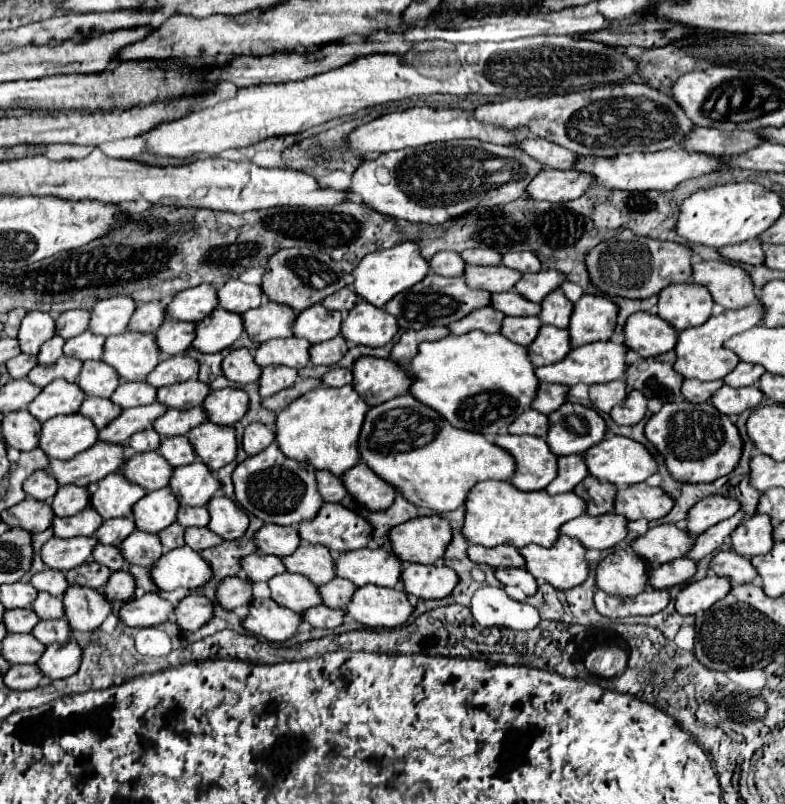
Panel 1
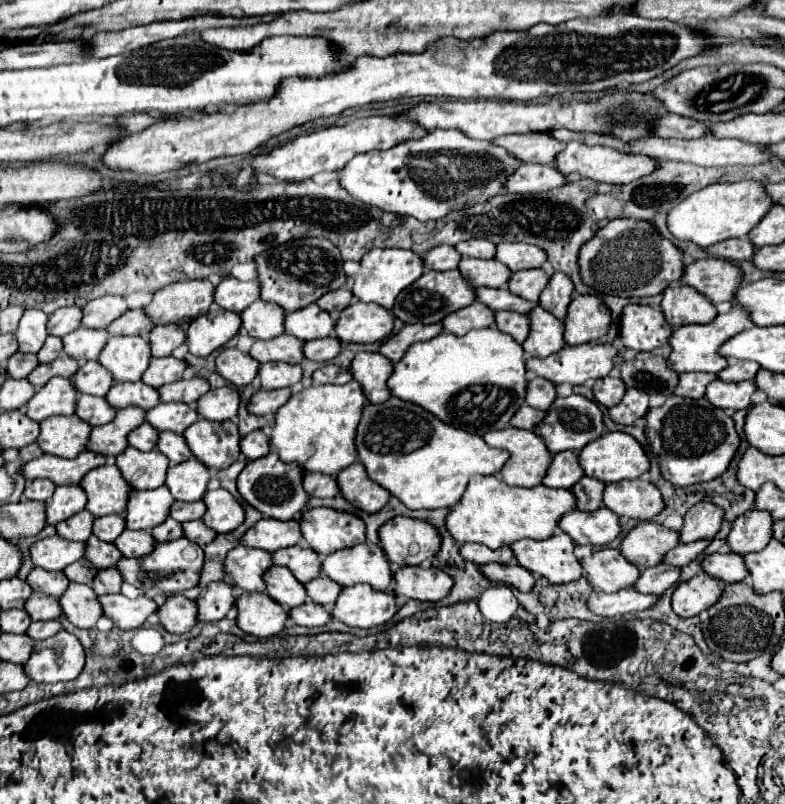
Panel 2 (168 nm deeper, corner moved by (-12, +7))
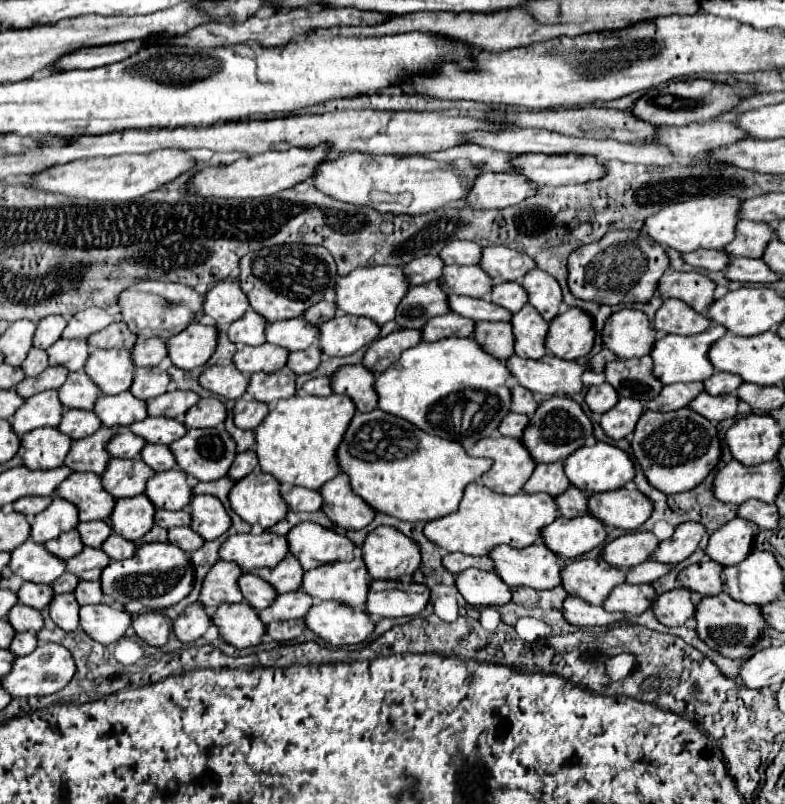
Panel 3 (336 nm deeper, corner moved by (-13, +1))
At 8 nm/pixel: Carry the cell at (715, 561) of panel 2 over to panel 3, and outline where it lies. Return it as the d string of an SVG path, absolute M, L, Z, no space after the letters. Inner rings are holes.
M700 561L690 567L684 567L678 573L676 581L692 593L708 597L718 595L722 591L722 581L718 573L722 573L722 565L714 565L714 561Z

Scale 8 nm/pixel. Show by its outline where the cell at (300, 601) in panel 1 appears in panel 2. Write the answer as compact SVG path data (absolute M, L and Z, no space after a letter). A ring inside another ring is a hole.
M271 567L265 573L267 583L267 595L273 597L273 601L293 609L307 601L305 585L293 577L293 573L287 567Z

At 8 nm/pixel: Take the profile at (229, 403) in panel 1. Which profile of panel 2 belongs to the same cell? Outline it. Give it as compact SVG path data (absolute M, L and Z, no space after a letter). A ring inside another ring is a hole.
M221 387L221 389L207 391L199 399L197 411L205 419L211 419L211 421L227 421L227 419L235 419L237 417L239 403L241 403L239 391L235 391L233 387Z

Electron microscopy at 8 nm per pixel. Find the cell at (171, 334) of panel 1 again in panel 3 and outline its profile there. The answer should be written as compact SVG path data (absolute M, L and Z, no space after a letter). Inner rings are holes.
M138 337L136 345L132 347L134 367L154 367L164 357L166 357L166 343L158 337L150 337L150 339Z

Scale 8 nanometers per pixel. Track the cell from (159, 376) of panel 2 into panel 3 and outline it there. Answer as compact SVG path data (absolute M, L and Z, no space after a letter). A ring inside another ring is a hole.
M142 367L142 369L136 369L134 373L130 393L142 401L148 401L156 395L166 393L168 383L170 383L170 377L166 371L160 371L158 367Z

